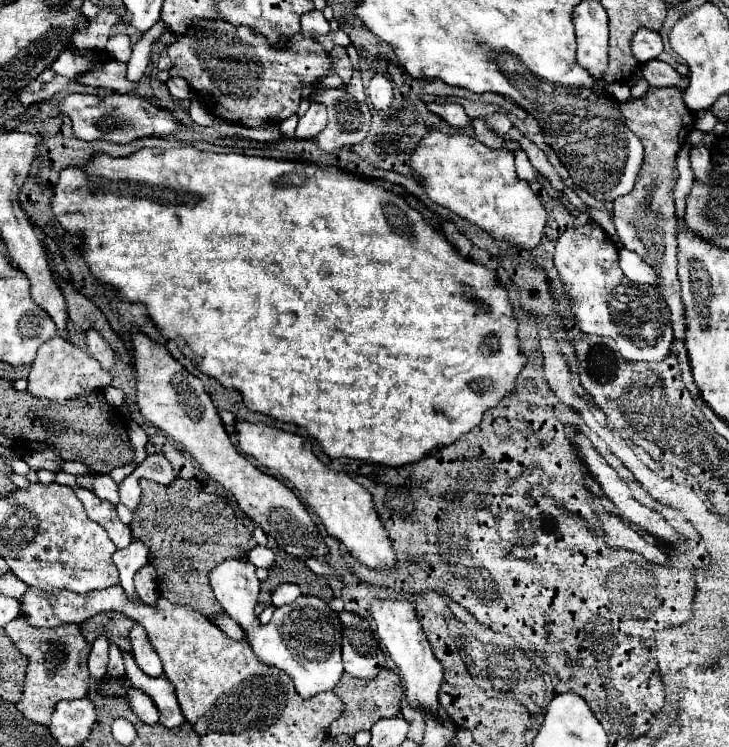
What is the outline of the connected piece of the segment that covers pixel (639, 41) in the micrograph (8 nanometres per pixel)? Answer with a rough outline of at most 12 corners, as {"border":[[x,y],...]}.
{"border":[[646,29],[632,39],[632,51],[640,63],[662,53],[660,33]]}

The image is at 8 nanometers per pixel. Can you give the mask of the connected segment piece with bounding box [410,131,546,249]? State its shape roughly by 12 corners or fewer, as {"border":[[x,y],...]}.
{"border":[[430,131],[410,157],[434,203],[526,249],[546,211],[510,151]]}

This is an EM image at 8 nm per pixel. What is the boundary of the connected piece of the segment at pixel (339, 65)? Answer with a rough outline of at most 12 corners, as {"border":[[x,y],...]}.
{"border":[[334,49],[332,69],[350,83],[352,65],[344,49]]}

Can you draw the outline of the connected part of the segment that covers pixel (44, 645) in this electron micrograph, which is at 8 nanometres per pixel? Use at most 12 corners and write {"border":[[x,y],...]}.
{"border":[[80,625],[4,629],[28,659],[28,721],[48,727],[58,701],[86,697],[90,645]]}

